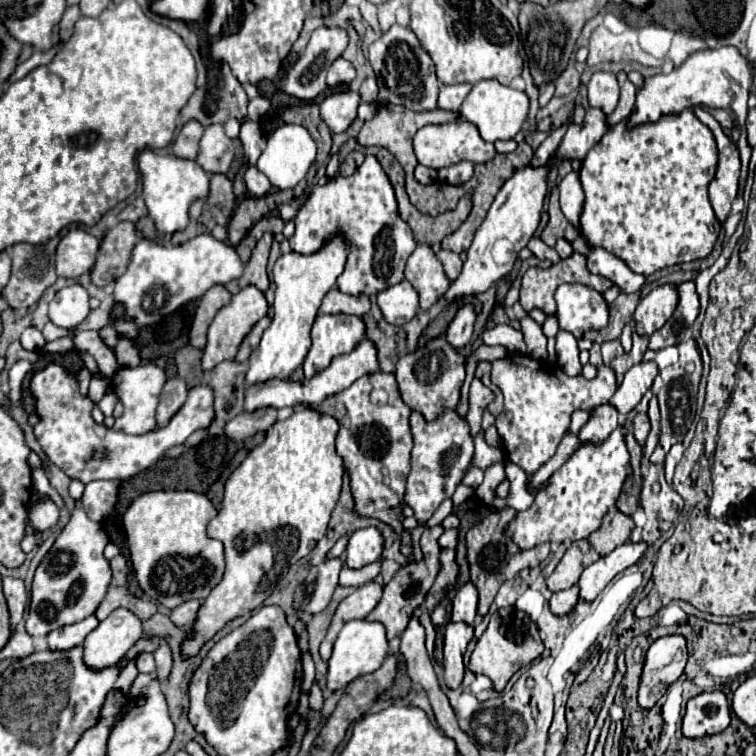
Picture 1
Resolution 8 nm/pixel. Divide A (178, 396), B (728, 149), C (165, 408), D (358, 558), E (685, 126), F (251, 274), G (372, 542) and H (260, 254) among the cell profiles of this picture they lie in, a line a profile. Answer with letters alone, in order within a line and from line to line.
A C
B
D G
E
F H

